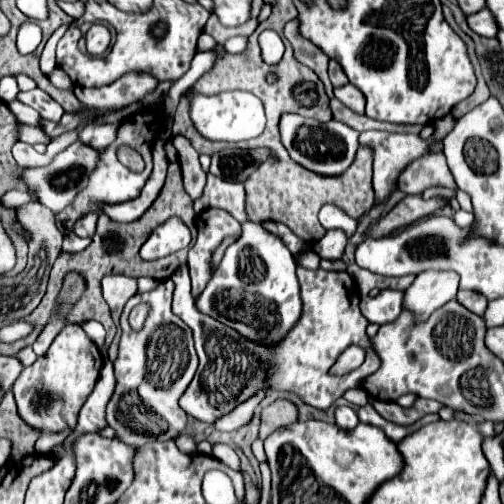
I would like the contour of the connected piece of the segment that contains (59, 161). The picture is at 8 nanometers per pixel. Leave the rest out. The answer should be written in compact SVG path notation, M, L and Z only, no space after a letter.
M78 140L68 150L58 154L48 166L44 166L44 168L24 168L22 178L28 186L28 190L38 192L40 204L44 204L54 214L58 214L58 212L62 212L62 208L70 208L70 204L74 204L74 196L78 196L78 192L82 192L82 188L86 188L90 172L94 172L94 168L98 166L98 156L102 156L102 150L90 148L88 144L82 144Z

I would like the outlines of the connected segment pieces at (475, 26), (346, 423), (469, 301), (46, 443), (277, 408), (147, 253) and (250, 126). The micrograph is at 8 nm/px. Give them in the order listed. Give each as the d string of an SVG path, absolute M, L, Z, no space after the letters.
M488 8L480 10L478 14L468 16L468 24L470 24L470 28L472 28L476 34L486 36L486 38L496 36L498 30L500 30L498 24L496 24L496 20L494 20L494 14L492 14Z
M338 406L336 408L336 426L342 430L352 430L358 426L358 416L350 406Z
M460 290L456 298L458 298L458 302L460 302L462 306L466 306L470 312L474 312L474 314L478 314L478 316L484 316L484 310L486 310L488 300L486 300L482 294Z
M66 432L66 434L52 434L52 436L50 436L50 434L42 434L42 436L36 440L36 452L40 452L40 454L50 452L52 446L60 444L68 434L70 434L70 432Z
M276 400L262 410L262 424L260 424L260 438L264 440L276 428L288 426L298 420L298 408L290 400Z
M177 217L166 220L154 228L150 238L142 244L140 256L144 260L158 260L164 254L174 254L180 248L186 248L191 242L191 233L188 227Z
M220 92L216 96L196 94L192 98L192 122L198 132L208 140L224 140L224 142L240 142L256 138L264 132L266 112L264 104L250 92Z

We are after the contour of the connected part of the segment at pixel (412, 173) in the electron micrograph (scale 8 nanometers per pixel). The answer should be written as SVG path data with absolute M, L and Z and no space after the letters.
M444 152L422 156L422 160L410 164L410 168L406 168L398 180L398 190L406 194L418 194L432 186L458 192L458 186L454 184L454 176L450 176L450 168L446 164Z

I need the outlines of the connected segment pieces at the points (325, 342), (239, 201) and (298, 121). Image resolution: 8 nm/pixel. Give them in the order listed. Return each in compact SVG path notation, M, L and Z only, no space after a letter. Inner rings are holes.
M180 266L172 280L176 284L174 290L174 312L192 328L194 332L194 340L196 340L196 352L200 356L200 366L196 370L194 380L190 382L190 386L186 388L186 392L180 398L180 406L186 414L190 414L192 418L206 422L208 426L212 426L220 416L228 414L230 410L234 410L240 402L244 402L246 398L250 398L256 390L262 388L272 388L272 390L290 390L296 392L306 404L326 410L328 406L332 406L346 390L350 388L358 388L358 382L366 376L370 376L372 372L376 372L380 368L381 360L372 349L370 338L366 334L366 326L368 320L360 314L360 295L354 280L348 276L348 272L324 272L324 270L306 270L302 266L298 266L296 270L298 280L300 280L300 292L302 292L302 302L304 302L304 310L302 310L302 318L298 320L298 324L290 330L290 334L276 346L276 348L262 348L256 346L254 342L244 340L236 330L220 324L218 320L200 314L198 306L196 306L196 298L190 292L190 276L188 276L188 268ZM356 344L362 346L366 351L364 364L358 370L352 370L346 376L332 376L330 368L336 362L336 358L346 350L346 346Z
M208 174L208 184L204 188L204 194L194 200L194 210L202 212L206 208L222 208L230 212L238 222L248 222L246 216L246 190L244 184L236 182L230 184L226 180L220 180L212 174Z
M296 114L282 116L280 132L282 132L284 148L298 164L304 164L304 168L310 168L312 172L318 172L324 176L338 176L344 172L346 166L352 164L354 154L358 150L358 136L360 136L358 130L350 128L344 122L338 122L338 120L318 122L316 118L302 118Z

